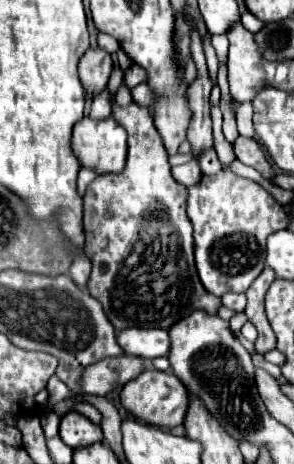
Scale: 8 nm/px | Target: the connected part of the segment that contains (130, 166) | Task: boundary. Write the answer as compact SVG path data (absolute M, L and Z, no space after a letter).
M135 102L127 108L113 106L113 118L127 130L129 150L123 172L101 174L85 190L85 254L93 268L89 278L89 294L101 302L109 322L117 332L125 328L163 328L169 330L181 318L195 310L217 314L221 300L207 292L197 276L193 260L193 228L185 214L187 190L177 184L169 170L169 160L159 132L153 126L153 116L147 108Z

